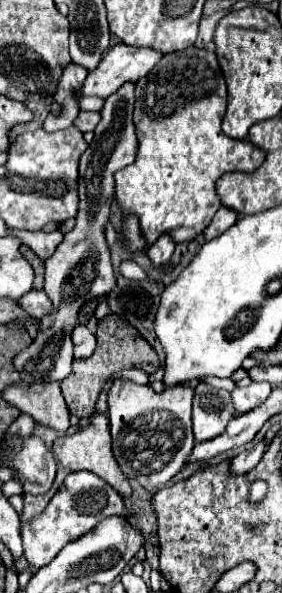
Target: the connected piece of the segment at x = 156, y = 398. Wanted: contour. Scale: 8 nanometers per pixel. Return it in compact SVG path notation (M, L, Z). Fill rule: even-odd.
M115 379L109 393L109 425L113 437L113 455L121 471L141 483L143 489L155 491L177 475L195 445L191 429L193 389L187 385L167 387L157 393L149 385L137 385L129 379Z

